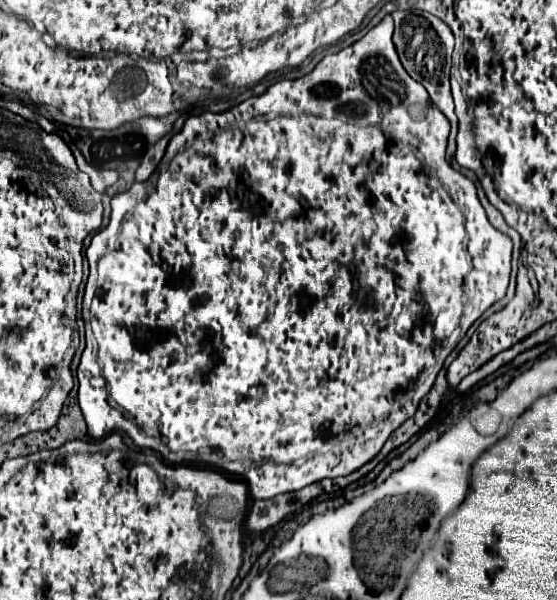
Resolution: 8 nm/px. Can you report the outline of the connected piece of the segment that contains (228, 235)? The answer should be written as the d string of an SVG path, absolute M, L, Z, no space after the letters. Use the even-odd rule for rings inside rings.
M385 16L359 42L351 44L349 48L341 50L339 54L325 56L315 66L315 70L311 74L307 74L305 78L299 78L299 80L281 80L281 82L273 84L265 94L253 96L253 98L241 102L239 106L235 106L235 108L231 108L227 112L221 112L221 114L205 112L201 116L187 118L183 130L171 138L171 142L167 146L167 152L165 152L161 164L157 166L155 174L149 180L135 182L129 190L119 192L119 194L113 196L113 200L111 200L111 222L109 222L109 226L105 226L105 228L100 229L99 232L94 234L85 252L89 263L89 276L85 286L82 305L86 346L80 358L79 368L77 368L77 380L79 380L79 406L81 406L83 418L87 422L87 434L89 434L89 438L101 440L101 438L105 438L111 432L123 432L123 434L127 434L135 442L135 446L149 448L153 452L159 452L171 464L179 464L179 462L187 462L187 460L199 460L199 462L213 464L213 466L217 466L217 468L221 468L225 472L231 472L235 476L241 476L245 480L247 488L249 488L251 498L255 498L255 500L267 500L267 498L275 498L277 494L295 492L295 490L301 490L307 484L319 482L323 478L337 478L337 476L351 474L353 470L357 470L359 466L363 466L365 462L369 462L383 448L385 440L391 436L393 430L397 430L403 424L403 420L407 420L407 418L411 418L415 414L421 398L431 390L437 372L443 368L443 362L449 356L445 348L455 348L457 343L465 336L468 329L481 314L491 304L495 304L497 300L501 300L505 296L505 290L507 290L507 284L509 284L509 274L511 274L511 250L513 250L513 242L511 242L511 238L507 234L503 234L497 228L493 228L491 222L487 220L487 214L485 214L485 210L483 210L483 206L481 206L481 202L477 198L475 184L469 178L465 178L463 174L455 172L449 166L449 162L445 160L449 120L439 112L439 108L435 108L435 104L431 104L431 98L429 98L427 90L423 88L423 84L419 84L417 80L413 80L407 74L407 70L399 62L399 56L395 52L395 46L393 46L391 36L393 36L393 18L391 16ZM365 274L369 274L369 310L361 302L361 298L365 298L365 294L363 294L365 288L361 286L363 284L361 278L365 278ZM441 312L443 312L443 342L435 348L437 338L439 338L439 334L435 336L435 326L437 326L437 318L439 318ZM425 370L429 372L427 374L429 380L427 378L425 380L419 380Z

